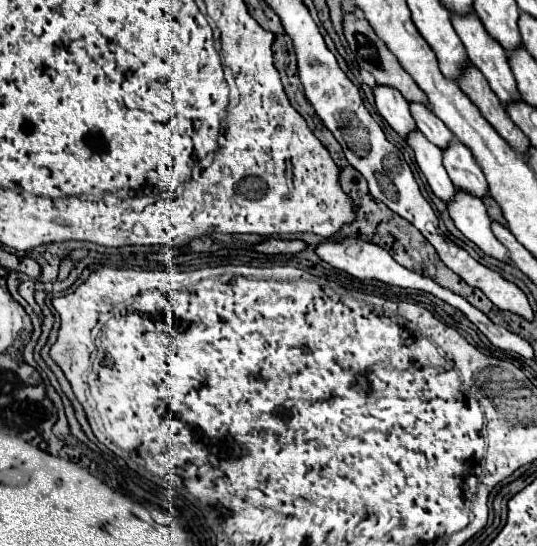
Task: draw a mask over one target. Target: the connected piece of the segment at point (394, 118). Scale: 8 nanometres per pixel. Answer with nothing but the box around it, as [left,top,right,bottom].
[373,84,415,138]

